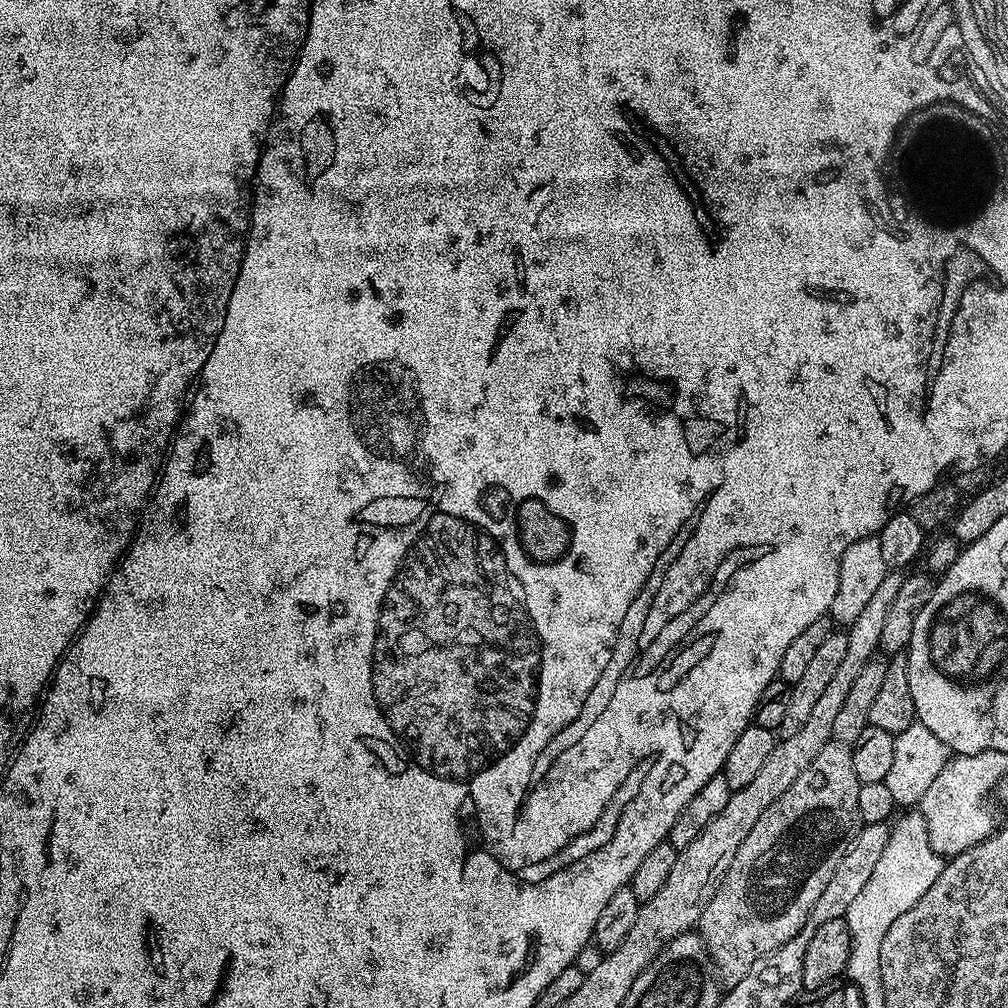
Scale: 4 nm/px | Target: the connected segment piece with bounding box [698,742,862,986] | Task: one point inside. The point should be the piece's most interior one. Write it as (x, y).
(788, 859)

